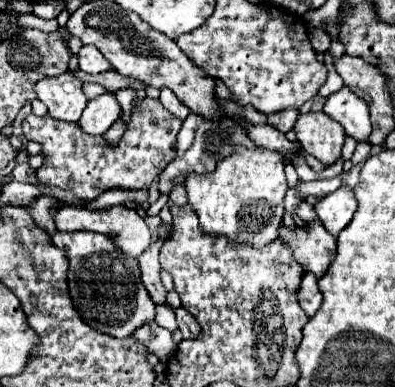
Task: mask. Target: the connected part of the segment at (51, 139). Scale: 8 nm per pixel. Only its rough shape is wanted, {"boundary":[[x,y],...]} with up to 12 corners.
{"boundary":[[145,97],[109,147],[77,123],[29,115],[37,181],[81,199],[141,189],[183,121]]}

